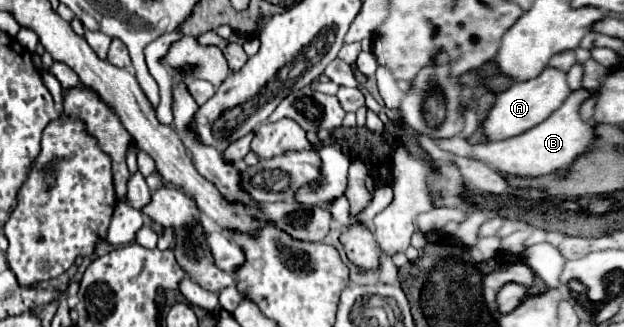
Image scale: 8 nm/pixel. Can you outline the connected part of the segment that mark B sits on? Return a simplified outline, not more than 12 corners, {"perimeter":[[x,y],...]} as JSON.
{"perimeter":[[590,90],[526,134],[488,144],[436,140],[456,156],[506,176],[540,178],[568,166],[594,142],[580,116]]}

